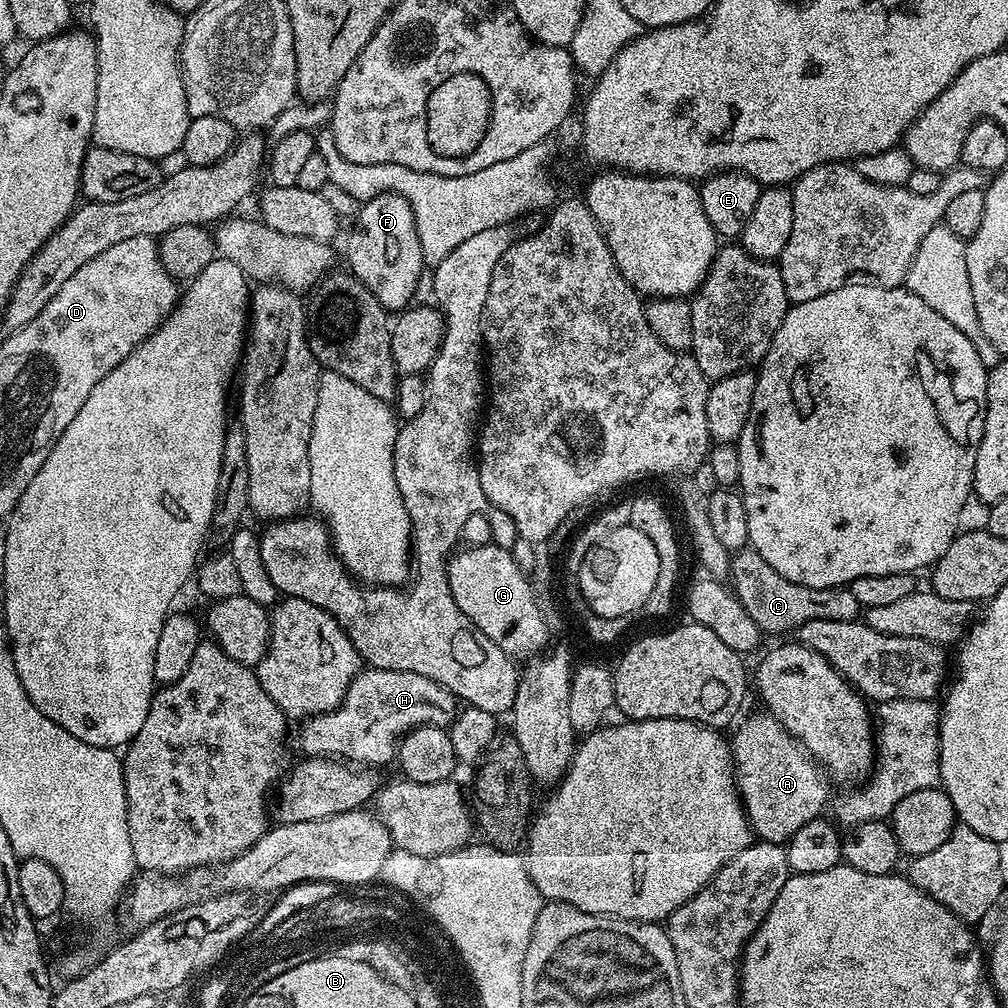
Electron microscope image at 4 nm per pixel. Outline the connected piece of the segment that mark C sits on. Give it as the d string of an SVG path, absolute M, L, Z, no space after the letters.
M745 546L733 555L732 565L728 571L731 591L735 592L738 602L746 610L749 621L755 624L761 633L788 632L795 633L806 622L815 619L830 619L834 622L855 620L861 615L862 609L858 598L854 598L851 587L811 588L798 582L790 582L762 558L750 546Z

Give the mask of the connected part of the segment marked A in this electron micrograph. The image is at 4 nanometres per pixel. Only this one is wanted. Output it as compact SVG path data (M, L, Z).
M761 714L761 716L750 717L733 736L730 736L730 747L740 803L744 805L749 827L760 840L771 844L787 845L791 836L798 834L798 830L802 830L806 822L817 819L823 813L820 811L823 810L824 803L828 800L829 784L825 773L804 751L803 746L773 716Z

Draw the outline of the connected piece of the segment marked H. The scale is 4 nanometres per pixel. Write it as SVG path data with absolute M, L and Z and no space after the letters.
M365 667L350 682L344 700L332 712L321 716L309 716L299 725L300 748L308 758L343 758L356 766L380 766L393 763L398 752L398 741L405 732L432 724L447 729L458 711L456 695L422 674L410 674L406 670L382 670Z

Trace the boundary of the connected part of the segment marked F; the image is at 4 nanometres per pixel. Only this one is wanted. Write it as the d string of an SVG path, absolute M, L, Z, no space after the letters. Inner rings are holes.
M386 192L364 202L354 217L354 223L356 225L348 236L347 267L353 276L369 288L370 293L385 310L392 314L399 313L413 303L412 295L420 284L420 275L426 271L422 246L419 245L418 234L415 232L415 215L411 212L406 198Z

